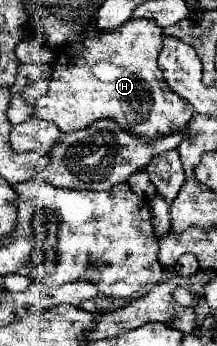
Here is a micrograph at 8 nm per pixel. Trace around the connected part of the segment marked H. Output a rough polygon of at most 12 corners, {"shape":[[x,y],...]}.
{"shape":[[130,19],[58,53],[34,115],[158,139],[194,113],[158,71],[162,27]]}

